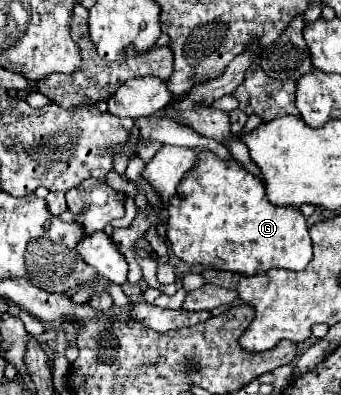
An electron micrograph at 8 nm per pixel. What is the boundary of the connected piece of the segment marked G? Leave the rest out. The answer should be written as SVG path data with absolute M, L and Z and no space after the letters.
M201 151L197 155L193 169L179 181L179 187L171 197L167 213L169 213L167 239L171 243L171 249L181 261L189 265L203 265L243 275L257 275L273 267L301 271L309 265L313 255L303 213L293 207L271 205L267 201L263 183L255 175L245 171L237 161L233 163L217 159L211 151Z

